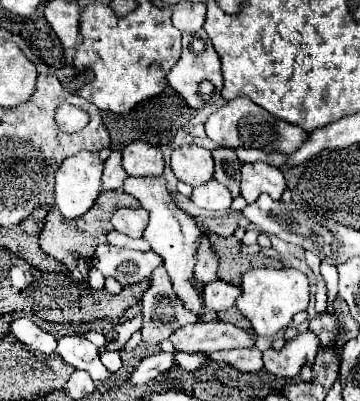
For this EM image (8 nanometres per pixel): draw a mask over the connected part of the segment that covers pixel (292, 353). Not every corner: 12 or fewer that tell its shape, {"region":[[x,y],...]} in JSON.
{"region":[[307,330],[281,350],[263,352],[263,368],[295,378],[315,362],[319,338]]}

